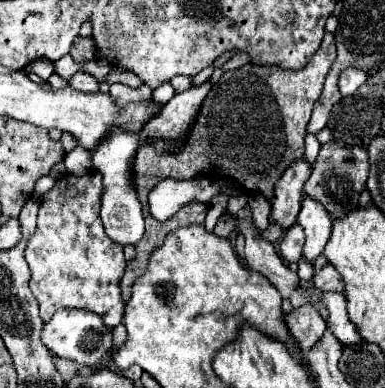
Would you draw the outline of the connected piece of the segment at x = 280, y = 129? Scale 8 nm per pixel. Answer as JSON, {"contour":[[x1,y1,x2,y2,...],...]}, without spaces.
{"contour":[[326,33,324,39,322,39,320,49,316,51,316,55,300,71,282,69,282,67,276,67,276,65,252,65,252,63,246,63,244,67,234,69,234,71,226,71,220,77,220,81,206,95,188,137,184,139,184,143,176,151,160,155,160,151,152,143,146,143,138,149,136,159,134,159,134,185,138,189,138,199,144,207,142,211,144,211,144,219,146,219,146,231,144,231,144,237,134,245,136,255,126,265,126,271,124,271,124,277,122,277,122,299,124,301,128,301,128,297,130,297,130,285,136,281,136,277,140,277,142,269,146,269,146,261,148,261,150,253,156,249,156,245,162,245,162,241,164,241,166,233,170,233,170,229,178,229,182,225,204,223,205,221,207,205,196,200,184,205,168,221,154,219,148,211,148,193,158,185,158,181,162,181,166,177,172,177,172,179,192,179,196,175,210,177,210,173,218,173,220,177,228,179,228,165,234,165,236,171,238,171,238,183,246,191,260,191,264,197,272,199,274,185,280,179,280,175,286,171,286,167,292,161,296,161,304,155,304,137,306,137,306,125,310,121,312,105,316,103,316,99,322,93,326,73,330,71,334,59,336,59,336,41,334,41,332,33]]}

